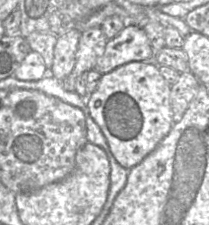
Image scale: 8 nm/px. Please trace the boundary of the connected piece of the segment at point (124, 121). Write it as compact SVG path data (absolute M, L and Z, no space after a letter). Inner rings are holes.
M134 61L104 74L87 105L103 132L111 153L125 169L131 169L151 153L173 126L171 85L151 61Z

